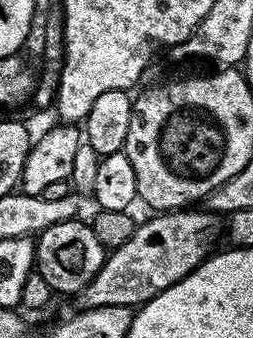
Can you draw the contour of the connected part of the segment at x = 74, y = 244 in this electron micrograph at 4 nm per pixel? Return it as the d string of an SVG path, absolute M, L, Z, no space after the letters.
M71 220L52 224L36 238L34 248L34 261L36 272L48 280L48 284L53 288L55 295L67 294L73 296L79 294L100 272L100 268L106 262L106 251L96 240L96 232L93 225L80 222L81 220Z

